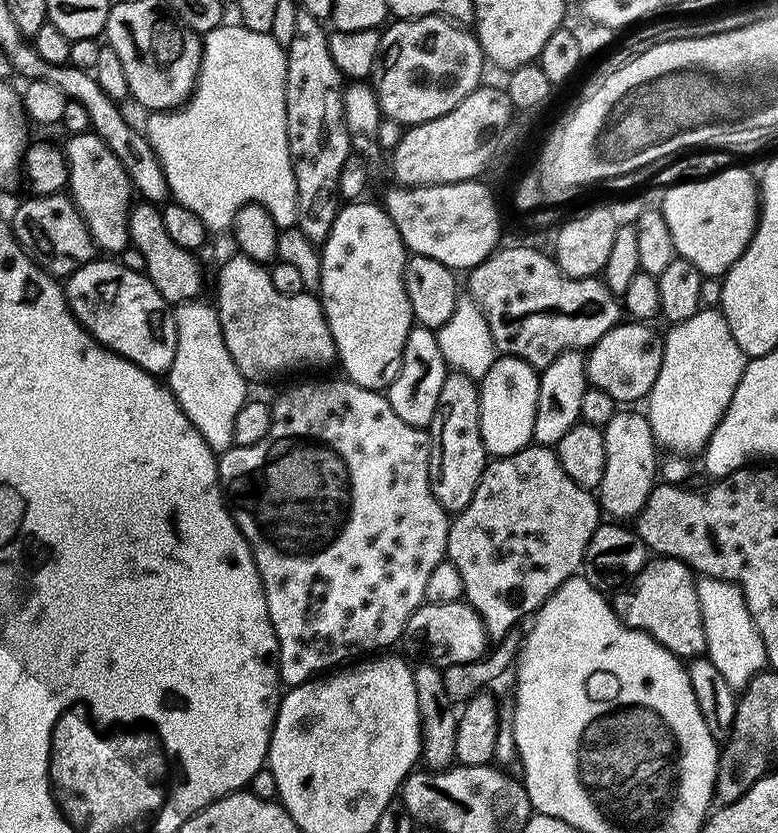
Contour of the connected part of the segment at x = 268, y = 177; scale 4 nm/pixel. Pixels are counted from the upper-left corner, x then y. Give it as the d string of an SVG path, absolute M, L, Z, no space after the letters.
M225 22L219 28L210 30L203 37L202 51L200 53L200 73L196 79L196 86L192 90L188 101L180 107L166 112L152 112L149 115L146 135L162 170L166 174L168 191L171 199L177 204L186 206L186 210L194 210L198 218L208 227L209 233L226 233L233 227L235 216L247 204L261 204L272 215L273 221L280 230L293 227L296 224L296 199L298 186L294 182L294 166L290 154L290 142L286 134L286 59L282 58L282 46L267 32L255 32L244 27L243 23Z

